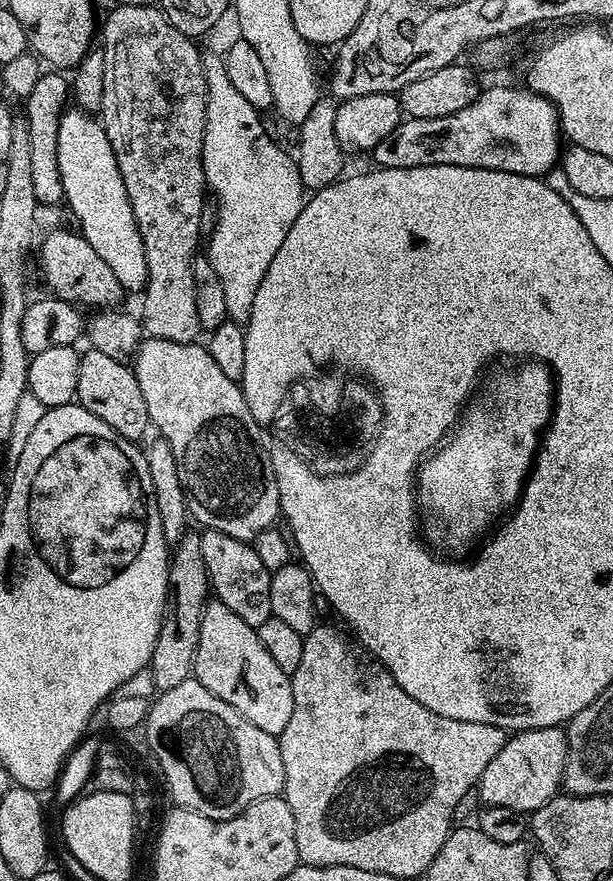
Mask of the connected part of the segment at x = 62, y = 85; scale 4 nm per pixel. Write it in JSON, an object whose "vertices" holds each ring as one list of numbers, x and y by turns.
{"vertices":[[56,70,45,71,38,78,34,90,26,97,26,115,30,126,30,158,32,184,37,205,61,203,64,200,62,174,58,172,58,124,70,100,70,80]]}

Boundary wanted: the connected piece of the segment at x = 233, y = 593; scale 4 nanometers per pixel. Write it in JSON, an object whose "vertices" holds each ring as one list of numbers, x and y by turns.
{"vertices":[[204,528,199,538,208,582,215,599,230,606,230,610,234,610,234,614,238,614,238,618,251,628,262,626,262,622,273,615,270,606,272,572,263,564,262,558,258,558,258,550,247,540,230,538,230,534,222,534,222,530,213,528]]}

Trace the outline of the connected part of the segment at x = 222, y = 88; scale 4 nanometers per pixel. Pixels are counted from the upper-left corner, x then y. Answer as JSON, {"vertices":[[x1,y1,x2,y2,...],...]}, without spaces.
{"vertices":[[223,55,204,56,204,77,208,87,202,142,204,182,211,195,216,195,217,204,216,229,206,255,222,282,228,320,244,326,254,310,254,294,262,286,270,262,274,262,274,254,278,254,286,234,290,234,290,226,302,214,306,189,295,159,272,141,260,121,261,113,230,82]]}

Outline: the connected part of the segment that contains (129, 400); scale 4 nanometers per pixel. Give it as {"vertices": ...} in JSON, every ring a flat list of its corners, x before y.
{"vertices":[[89,347,80,357,78,366,78,390,76,400,90,414,102,418,110,430,122,438,140,442,150,432,150,421,146,410,146,398,142,398,142,386,138,386,135,371,125,361,109,358,98,349]]}

